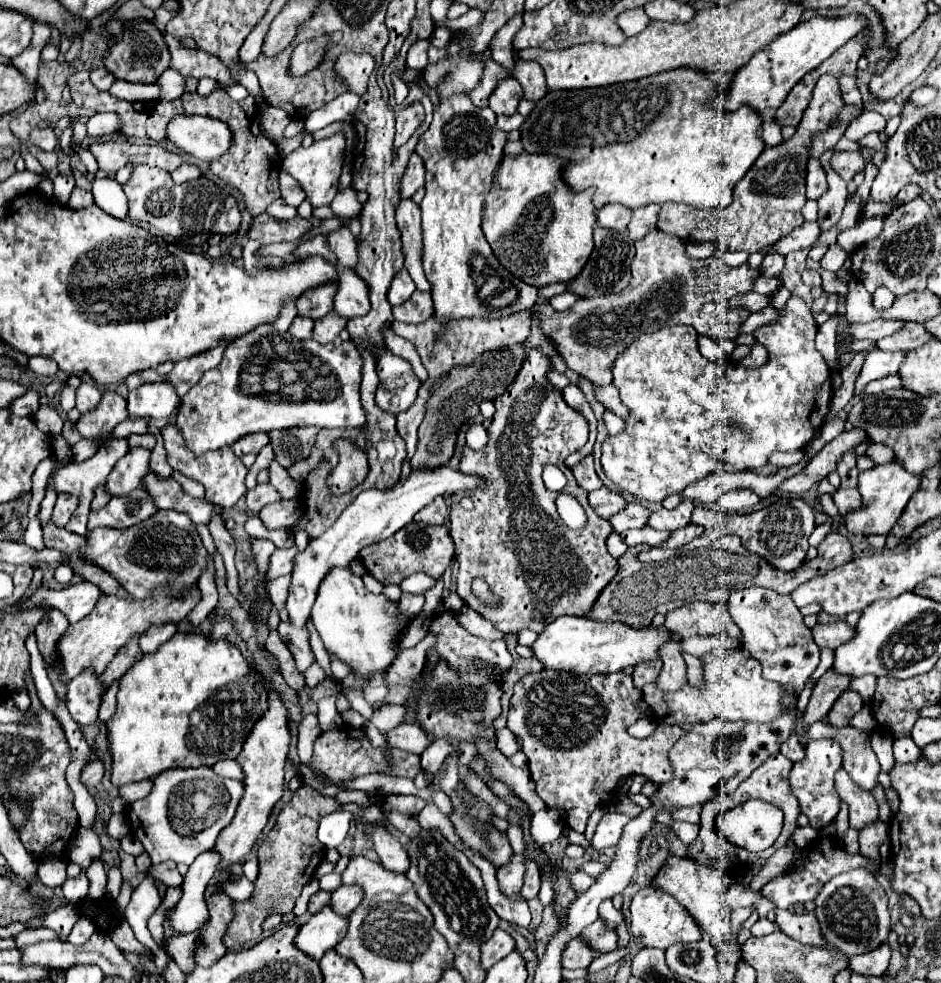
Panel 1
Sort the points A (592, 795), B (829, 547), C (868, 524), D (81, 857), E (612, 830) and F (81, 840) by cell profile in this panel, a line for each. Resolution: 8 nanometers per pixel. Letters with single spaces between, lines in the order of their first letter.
A
B
C
D F
E

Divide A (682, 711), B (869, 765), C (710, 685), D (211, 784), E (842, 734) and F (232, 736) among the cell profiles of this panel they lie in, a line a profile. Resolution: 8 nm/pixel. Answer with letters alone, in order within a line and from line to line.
A C
B E
D
F

